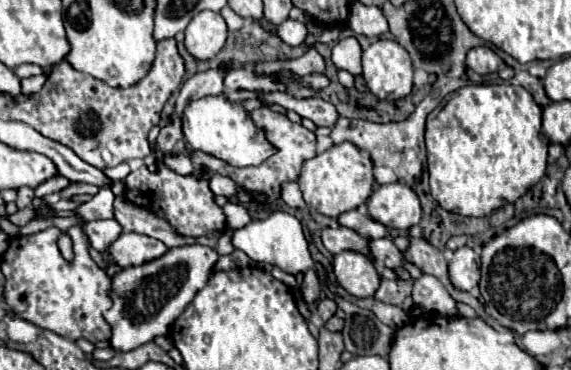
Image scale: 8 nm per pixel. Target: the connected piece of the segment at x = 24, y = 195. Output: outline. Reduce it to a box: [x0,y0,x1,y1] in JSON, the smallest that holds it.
[17,186,33,210]

